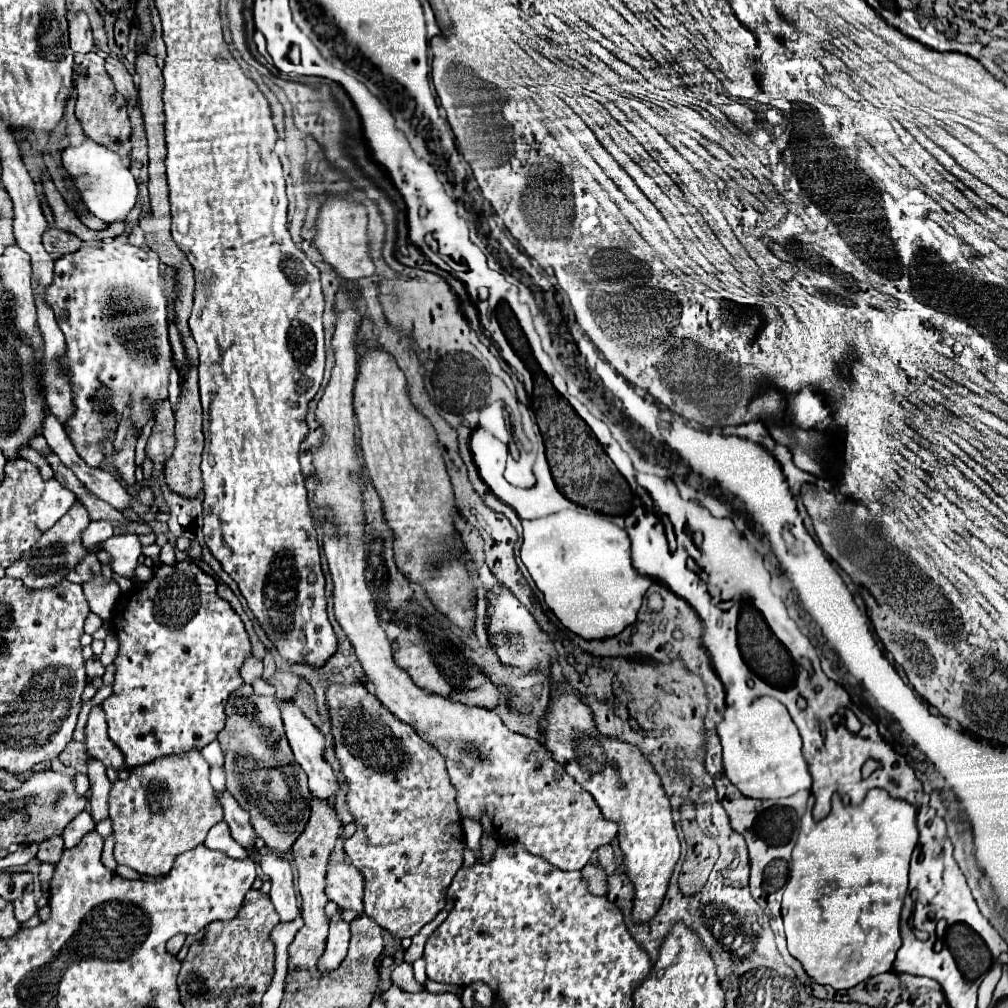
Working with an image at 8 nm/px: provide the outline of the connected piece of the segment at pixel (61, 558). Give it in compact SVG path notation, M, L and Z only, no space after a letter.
M75 498L75 504L69 508L69 514L65 514L55 526L45 530L41 538L37 540L37 548L31 550L31 556L21 556L17 562L5 568L5 574L11 578L19 578L27 588L49 588L59 584L67 578L67 574L89 554L97 554L103 550L103 544L95 544L93 548L83 546L81 534L89 526L89 514L87 508L81 504L79 498Z

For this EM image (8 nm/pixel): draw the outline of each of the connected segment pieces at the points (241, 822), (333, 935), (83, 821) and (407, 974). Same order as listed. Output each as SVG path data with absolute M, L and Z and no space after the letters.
M217 792L217 798L225 810L225 822L229 824L233 840L237 844L241 844L245 850L249 850L249 846L253 846L257 840L255 830L249 822L249 814L245 810L241 810L241 806L237 806L235 798L231 798L229 792L225 792L225 794Z
M335 914L329 922L329 936L327 936L325 952L323 952L323 956L319 958L319 964L317 964L321 974L329 974L329 972L339 968L339 964L347 956L349 940L351 940L349 924L341 920L341 914Z
M81 812L81 814L77 814L77 818L73 818L67 826L65 826L65 830L63 830L63 842L65 842L65 850L69 850L69 848L73 848L73 846L77 846L77 842L87 834L87 832L91 832L95 828L95 820L91 818L91 814L89 812Z
M407 962L399 964L399 966L393 970L391 980L393 980L395 986L399 986L401 990L407 990L407 992L421 992L421 990L423 990L423 986L421 986L421 984L415 980L415 976L413 976L413 966L407 964Z

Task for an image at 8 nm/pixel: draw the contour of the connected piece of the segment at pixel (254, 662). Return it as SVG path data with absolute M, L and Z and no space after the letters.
M253 654L245 660L245 664L243 664L243 668L241 668L243 678L245 678L247 684L251 684L255 678L259 678L259 676L261 676L261 670L263 670L263 662L261 662L259 658L255 658Z

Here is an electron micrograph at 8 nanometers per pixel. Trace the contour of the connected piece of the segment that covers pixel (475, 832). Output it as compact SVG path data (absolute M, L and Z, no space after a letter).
M465 820L463 822L463 832L465 832L465 842L469 846L469 850L477 856L477 860L481 858L481 826L475 822Z

